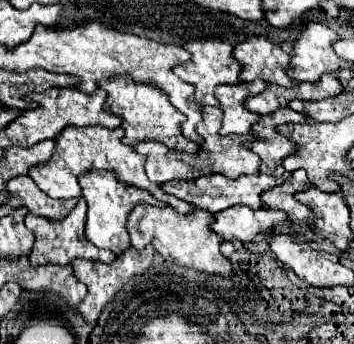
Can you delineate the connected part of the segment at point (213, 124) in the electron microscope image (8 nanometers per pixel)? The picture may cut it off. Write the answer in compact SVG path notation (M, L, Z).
M201 107L203 121L197 125L197 133L203 143L195 153L201 161L201 173L221 173L237 179L239 175L257 175L261 159L245 149L241 141L233 141L231 135L221 137L221 109L219 107Z

